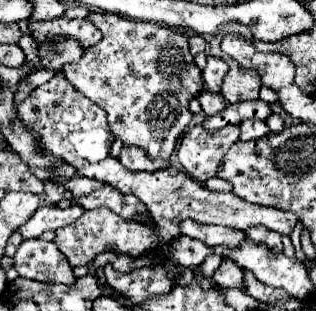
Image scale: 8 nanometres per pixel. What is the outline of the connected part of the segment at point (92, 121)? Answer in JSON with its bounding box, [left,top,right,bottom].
[16,72,298,242]

